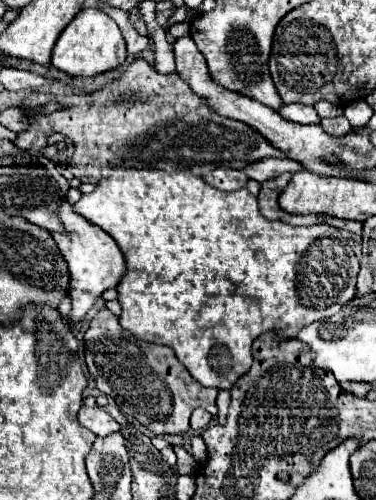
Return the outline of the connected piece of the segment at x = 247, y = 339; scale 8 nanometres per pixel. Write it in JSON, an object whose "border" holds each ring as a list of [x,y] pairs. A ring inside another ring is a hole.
{"border":[[[112,167],[110,177],[102,179],[96,189],[90,195],[82,195],[80,201],[74,205],[74,211],[80,213],[86,221],[98,225],[104,229],[122,249],[128,271],[118,283],[118,293],[120,293],[120,305],[122,305],[122,315],[120,315],[120,325],[138,339],[148,342],[172,347],[178,361],[190,371],[190,375],[202,383],[204,387],[216,387],[216,389],[230,389],[252,365],[252,355],[250,347],[252,341],[266,333],[276,329],[284,339],[296,337],[298,331],[314,321],[328,319],[330,315],[338,313],[342,305],[346,305],[354,295],[356,295],[356,275],[358,275],[358,257],[354,255],[352,247],[344,241],[340,231],[332,225],[326,223],[316,223],[310,227],[292,227],[282,221],[268,221],[264,215],[258,211],[258,199],[248,191],[248,189],[238,189],[232,193],[224,193],[208,183],[204,183],[202,177],[192,175],[192,173],[164,173],[160,169],[134,169],[134,167]]]}

